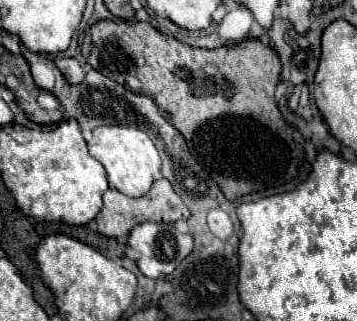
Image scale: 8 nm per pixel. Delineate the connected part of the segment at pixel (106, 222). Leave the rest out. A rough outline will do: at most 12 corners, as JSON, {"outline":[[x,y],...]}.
{"outline":[[168,179],[138,199],[104,193],[98,233],[128,237],[138,223],[174,223],[190,211]]}

